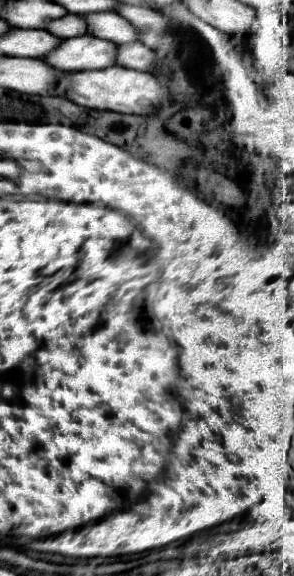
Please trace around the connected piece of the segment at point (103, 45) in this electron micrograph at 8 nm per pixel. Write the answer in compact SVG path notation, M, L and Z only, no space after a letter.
M81 35L77 39L63 39L61 47L57 47L53 55L45 55L43 61L59 71L105 69L115 65L115 53L115 43L93 35Z

